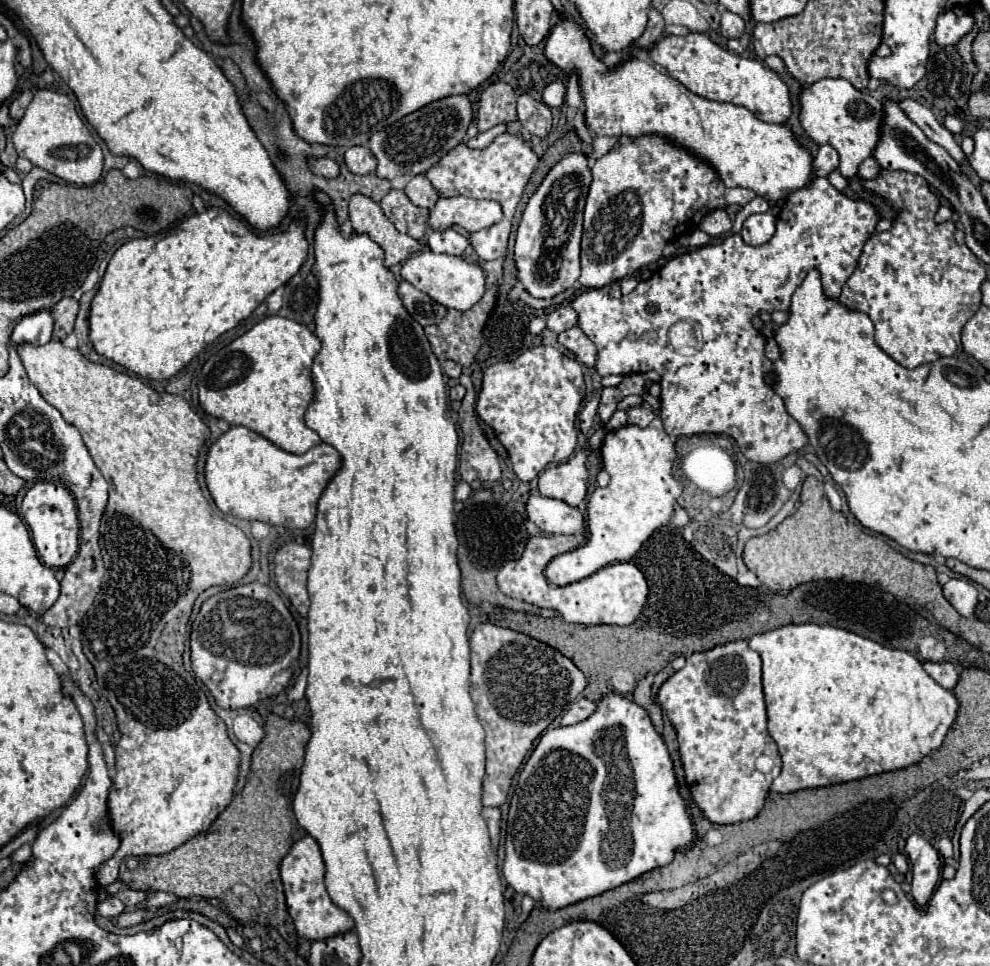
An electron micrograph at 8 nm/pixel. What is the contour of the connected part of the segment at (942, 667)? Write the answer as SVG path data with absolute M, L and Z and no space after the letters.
M924 661L924 671L938 683L942 685L944 689L954 689L956 683L958 683L958 671L952 663L946 663L946 661L940 661L940 663L930 663L930 661Z

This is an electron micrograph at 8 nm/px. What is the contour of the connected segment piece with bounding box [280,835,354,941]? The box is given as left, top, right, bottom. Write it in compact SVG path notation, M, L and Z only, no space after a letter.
M304 835L302 839L298 839L280 863L280 877L284 883L288 913L294 919L298 935L308 941L326 939L326 937L354 929L352 917L344 909L334 905L332 899L328 897L328 891L324 887L324 875L326 875L326 871L324 871L320 847L310 835Z

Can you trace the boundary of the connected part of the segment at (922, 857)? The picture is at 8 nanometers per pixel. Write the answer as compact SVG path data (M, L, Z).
M910 835L906 841L906 855L912 863L912 897L920 909L926 909L930 895L934 893L940 871L942 871L942 857L940 853L920 835Z

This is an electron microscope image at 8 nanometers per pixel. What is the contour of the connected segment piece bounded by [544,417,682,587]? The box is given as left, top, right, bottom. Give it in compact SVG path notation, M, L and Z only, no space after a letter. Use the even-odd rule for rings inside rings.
M654 417L648 427L628 423L616 431L608 431L600 453L610 483L598 487L588 501L588 543L558 555L544 571L546 579L560 587L576 583L612 561L632 559L642 543L670 521L674 503L682 493L682 483L672 477L676 447L664 431L660 417Z

